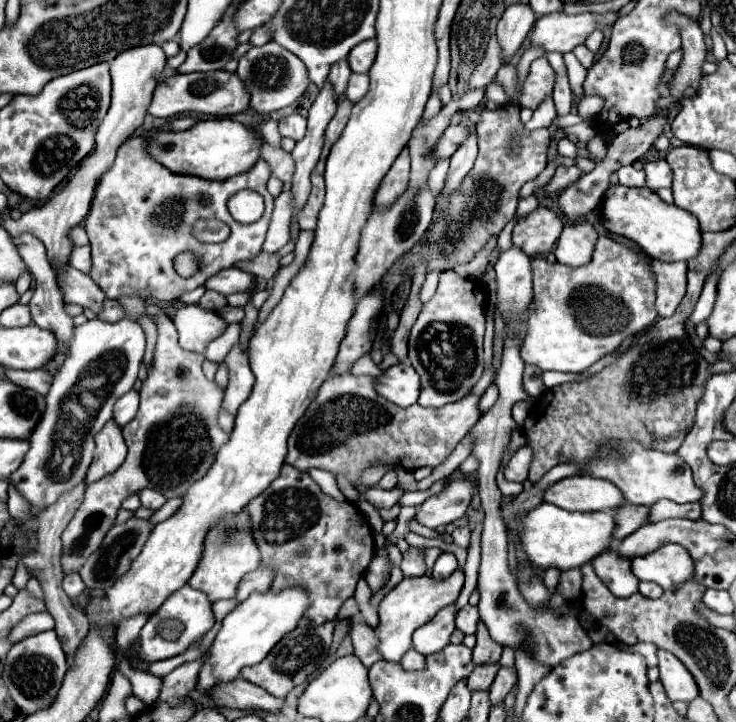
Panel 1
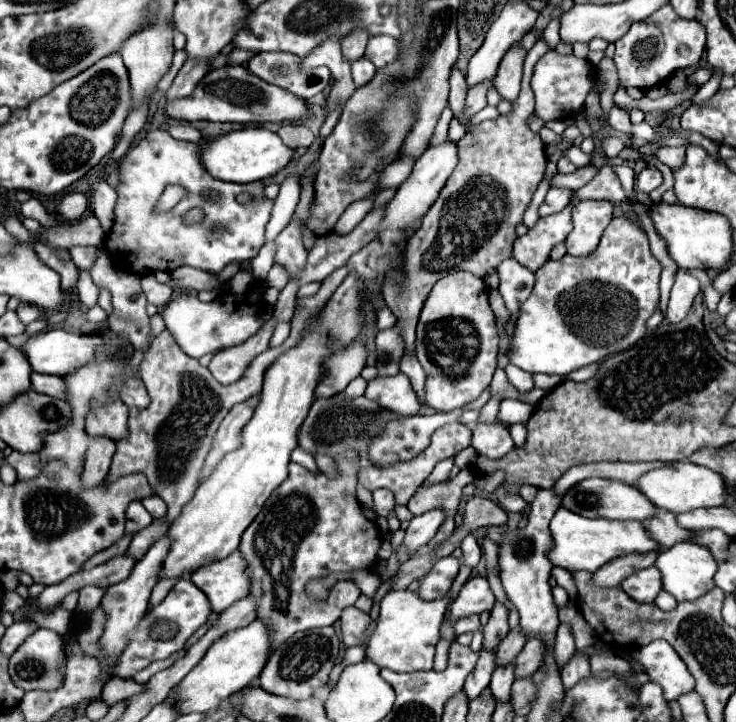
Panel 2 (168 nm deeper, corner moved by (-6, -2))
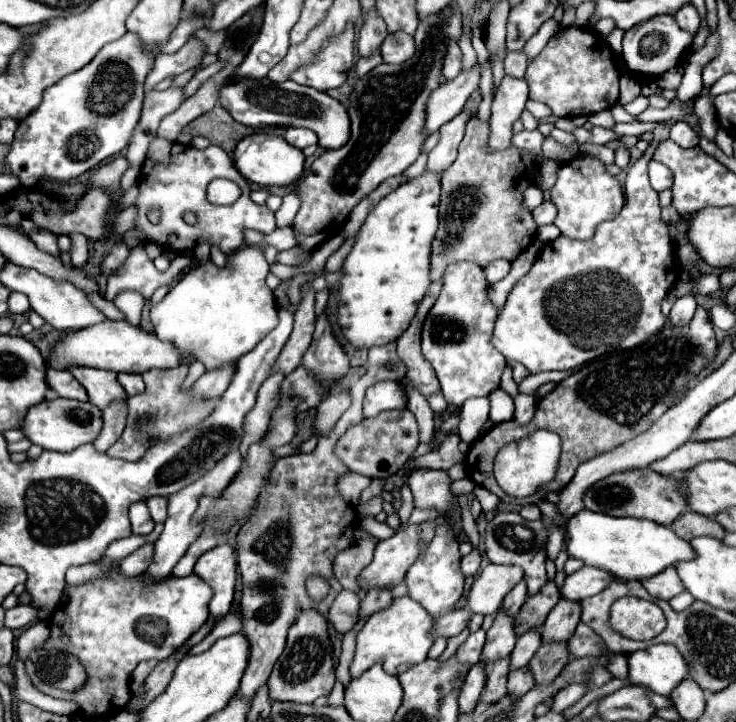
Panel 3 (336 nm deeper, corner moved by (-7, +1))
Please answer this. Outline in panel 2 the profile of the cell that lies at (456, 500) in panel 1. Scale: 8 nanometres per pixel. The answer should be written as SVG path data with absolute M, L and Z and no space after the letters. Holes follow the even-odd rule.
M434 509L434 511L426 511L424 515L418 515L410 521L408 529L406 529L406 537L404 537L404 545L406 545L406 551L408 555L426 545L434 535L436 531L440 529L440 525L446 521L446 513L442 509Z

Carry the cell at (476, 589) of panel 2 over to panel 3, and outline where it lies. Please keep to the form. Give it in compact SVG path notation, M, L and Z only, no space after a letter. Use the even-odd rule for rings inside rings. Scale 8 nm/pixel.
M489 564L483 572L475 578L475 584L469 592L467 606L475 614L495 614L511 588L521 582L523 570L517 566L495 566Z

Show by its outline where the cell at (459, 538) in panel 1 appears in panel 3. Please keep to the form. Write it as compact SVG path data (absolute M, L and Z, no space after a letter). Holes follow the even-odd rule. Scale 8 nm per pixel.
M473 550L469 556L463 556L461 570L465 576L475 576L479 572L479 564L481 564L481 556L477 550Z

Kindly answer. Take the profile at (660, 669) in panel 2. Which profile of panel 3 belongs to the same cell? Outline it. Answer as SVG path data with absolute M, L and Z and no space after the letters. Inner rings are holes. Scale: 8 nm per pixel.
M657 644L628 656L627 680L611 680L596 692L599 693L598 698L601 698L626 684L641 684L661 696L669 696L679 680L687 676L689 670L683 656L679 656L679 650L671 644Z

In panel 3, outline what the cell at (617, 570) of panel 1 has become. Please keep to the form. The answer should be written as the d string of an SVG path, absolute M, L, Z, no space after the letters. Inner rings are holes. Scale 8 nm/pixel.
M667 568L659 576L655 576L651 580L643 580L643 586L647 588L647 592L653 598L661 598L661 600L671 600L673 596L677 596L685 590L675 568Z

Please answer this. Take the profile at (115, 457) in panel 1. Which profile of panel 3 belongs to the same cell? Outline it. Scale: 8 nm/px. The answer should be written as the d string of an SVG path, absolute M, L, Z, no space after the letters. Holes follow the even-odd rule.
M69 366L67 370L87 388L89 402L99 410L109 406L113 400L127 398L123 386L117 382L117 374L111 370L99 370L89 366Z

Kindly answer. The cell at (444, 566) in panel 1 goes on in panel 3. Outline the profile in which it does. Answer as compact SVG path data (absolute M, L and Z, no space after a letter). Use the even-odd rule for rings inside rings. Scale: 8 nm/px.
M445 518L435 528L435 536L421 550L421 556L417 556L417 560L413 562L413 566L405 574L405 584L407 584L409 598L419 602L433 618L437 618L439 614L451 610L459 602L459 598L463 596L463 582L465 582L465 578L463 578L461 568L459 568L461 552L459 552L457 536L451 530L449 522L451 522L451 518Z

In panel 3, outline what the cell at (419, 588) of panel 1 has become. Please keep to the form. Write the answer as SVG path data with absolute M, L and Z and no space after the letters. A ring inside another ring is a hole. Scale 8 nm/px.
M409 596L395 600L389 608L375 612L365 622L365 626L357 632L355 656L349 664L351 678L359 678L367 668L371 668L377 662L383 664L383 670L387 674L395 674L395 676L423 662L433 644L433 640L429 638L431 630L433 630L433 618L419 604L415 604L415 600L411 600Z

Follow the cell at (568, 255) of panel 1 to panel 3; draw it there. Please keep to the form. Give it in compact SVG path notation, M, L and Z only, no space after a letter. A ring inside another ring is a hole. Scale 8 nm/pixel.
M577 154L569 162L563 162L557 170L557 182L549 194L551 194L551 202L557 208L555 226L561 230L563 236L573 240L593 238L597 224L615 218L625 202L619 180L607 172L601 160L589 154Z

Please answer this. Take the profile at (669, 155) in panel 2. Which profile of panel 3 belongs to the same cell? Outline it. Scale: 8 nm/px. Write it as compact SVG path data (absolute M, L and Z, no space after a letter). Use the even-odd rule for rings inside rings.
M677 122L671 128L671 140L677 142L683 148L693 148L699 144L699 136L697 132L687 124L687 122Z

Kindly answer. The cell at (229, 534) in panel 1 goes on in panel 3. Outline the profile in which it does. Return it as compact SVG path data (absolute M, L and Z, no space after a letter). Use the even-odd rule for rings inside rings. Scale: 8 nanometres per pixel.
M221 544L205 552L195 564L195 574L201 576L213 590L213 598L209 602L209 614L213 616L229 614L237 580L233 548L229 544Z

